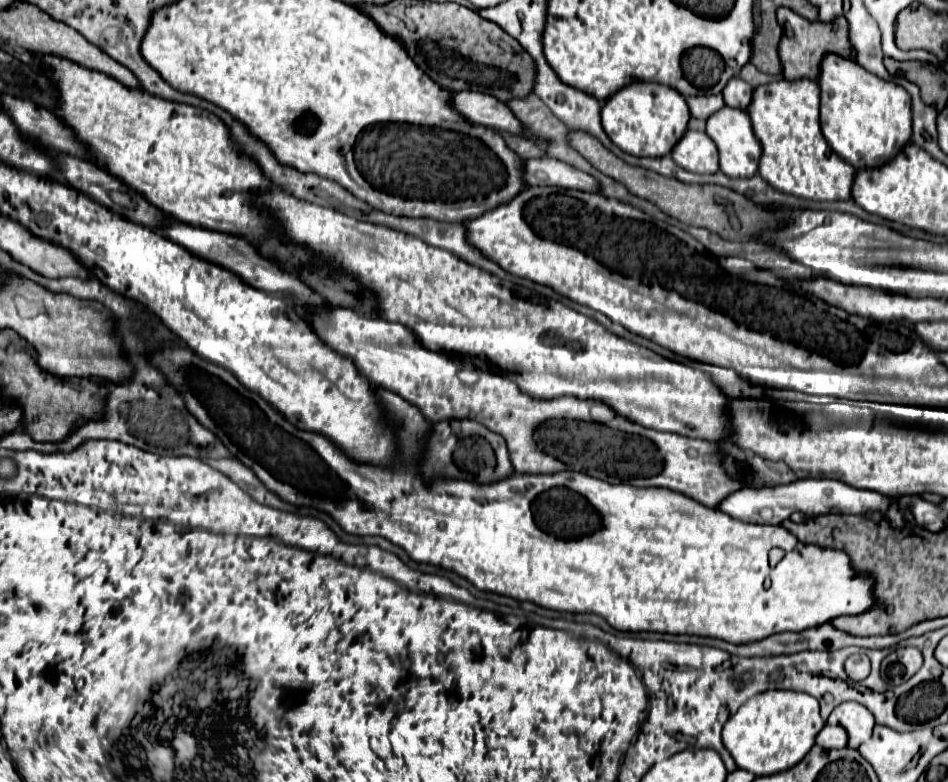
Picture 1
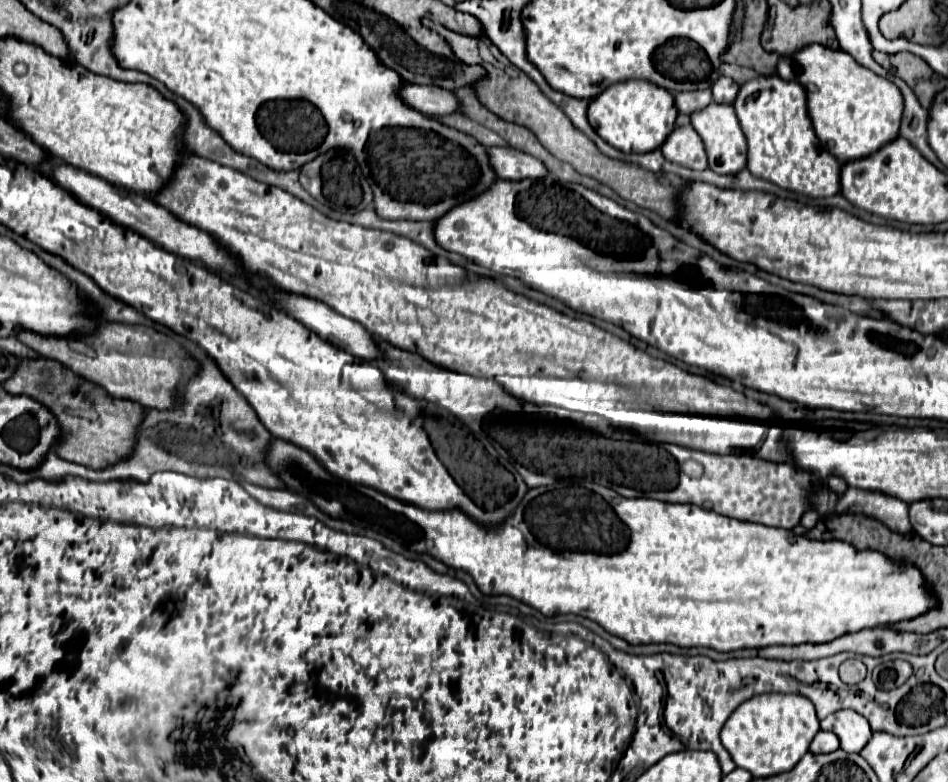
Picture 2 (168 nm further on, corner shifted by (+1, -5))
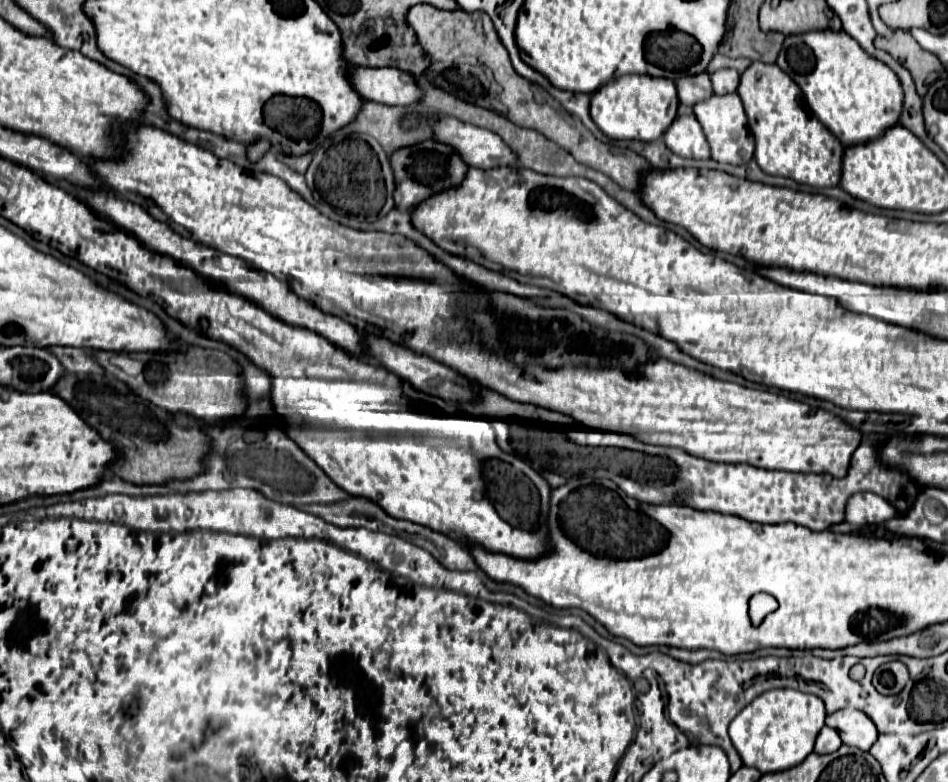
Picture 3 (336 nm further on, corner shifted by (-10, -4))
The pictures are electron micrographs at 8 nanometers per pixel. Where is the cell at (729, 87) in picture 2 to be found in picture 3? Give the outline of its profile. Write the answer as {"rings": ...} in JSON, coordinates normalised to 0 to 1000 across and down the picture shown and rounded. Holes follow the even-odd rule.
{"rings":[[[757,90],[751,95],[751,110],[753,120],[764,123],[764,120],[774,120],[781,107],[781,95],[776,90]]]}

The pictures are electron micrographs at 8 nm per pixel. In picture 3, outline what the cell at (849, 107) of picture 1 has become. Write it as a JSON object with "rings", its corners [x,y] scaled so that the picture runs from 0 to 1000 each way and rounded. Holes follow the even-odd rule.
{"rings":[[[865,38],[829,46],[819,82],[838,100],[859,148],[892,189],[916,184],[949,159],[954,115],[947,97],[932,79],[914,72],[892,41]]]}

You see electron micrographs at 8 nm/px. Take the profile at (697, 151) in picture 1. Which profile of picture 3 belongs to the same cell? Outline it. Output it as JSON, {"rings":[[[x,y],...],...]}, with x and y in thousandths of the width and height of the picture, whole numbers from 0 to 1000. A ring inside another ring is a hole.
{"rings":[[[715,148],[700,169],[700,182],[719,202],[749,205],[749,187],[734,148]]]}

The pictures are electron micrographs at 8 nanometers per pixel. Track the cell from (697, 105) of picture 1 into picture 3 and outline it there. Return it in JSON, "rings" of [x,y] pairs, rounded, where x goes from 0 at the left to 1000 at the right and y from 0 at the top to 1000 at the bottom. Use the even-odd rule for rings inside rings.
{"rings":[[[736,95],[732,100],[719,100],[715,105],[715,125],[724,136],[732,136],[753,120],[747,95]]]}

